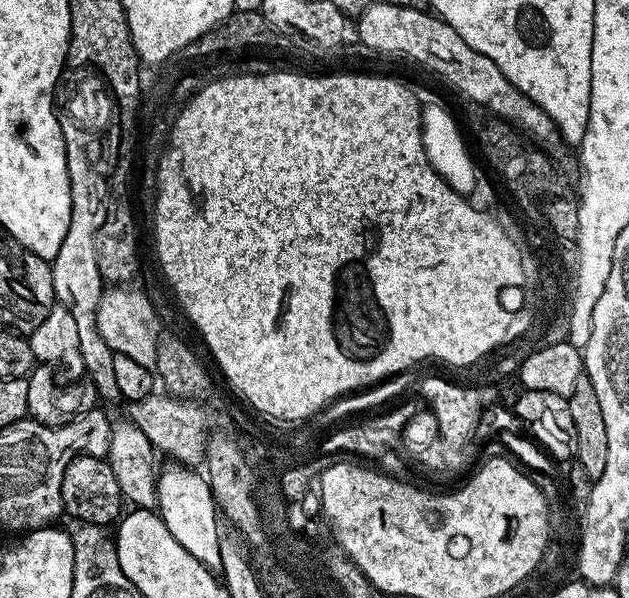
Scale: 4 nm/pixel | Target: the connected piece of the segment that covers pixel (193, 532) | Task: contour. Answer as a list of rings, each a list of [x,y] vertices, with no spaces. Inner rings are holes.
[[[170,464],[170,466],[161,471],[158,476],[158,501],[156,503],[157,513],[160,515],[162,522],[168,528],[168,532],[172,532],[172,536],[176,536],[176,540],[180,540],[180,548],[184,548],[184,552],[188,552],[192,556],[196,556],[196,560],[200,560],[200,564],[204,564],[208,569],[218,572],[221,571],[222,561],[220,560],[220,544],[223,539],[218,535],[219,513],[216,511],[216,503],[214,494],[210,490],[209,481],[201,473],[197,474],[197,469],[191,468],[186,464]]]

